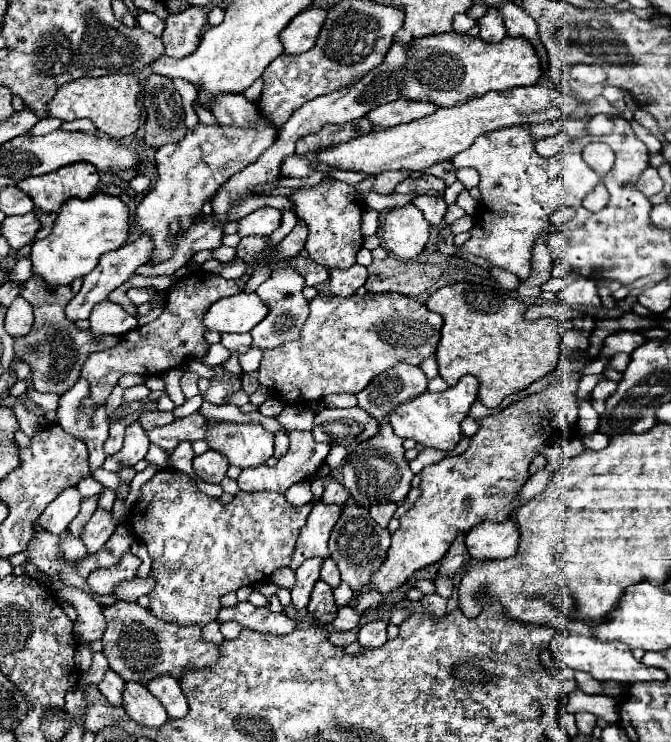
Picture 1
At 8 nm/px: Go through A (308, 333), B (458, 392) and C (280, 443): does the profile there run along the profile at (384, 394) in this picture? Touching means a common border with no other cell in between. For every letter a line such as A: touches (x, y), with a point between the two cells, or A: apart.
A: touches (385, 370)
B: touches (403, 403)
C: apart

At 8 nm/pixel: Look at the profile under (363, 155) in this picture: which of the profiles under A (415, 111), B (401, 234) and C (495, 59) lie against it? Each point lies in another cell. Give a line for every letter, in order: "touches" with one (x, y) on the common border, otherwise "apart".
A: touches (408, 122)
B: apart
C: touches (487, 92)

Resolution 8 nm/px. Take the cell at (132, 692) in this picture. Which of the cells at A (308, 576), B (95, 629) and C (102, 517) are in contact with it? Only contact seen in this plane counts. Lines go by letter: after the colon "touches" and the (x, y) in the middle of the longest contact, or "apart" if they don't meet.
A: apart
B: apart
C: apart

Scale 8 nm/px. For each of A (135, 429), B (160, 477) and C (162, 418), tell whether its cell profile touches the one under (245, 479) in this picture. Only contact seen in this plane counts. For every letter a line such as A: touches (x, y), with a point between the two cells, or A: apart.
A: apart
B: touches (262, 490)
C: apart

